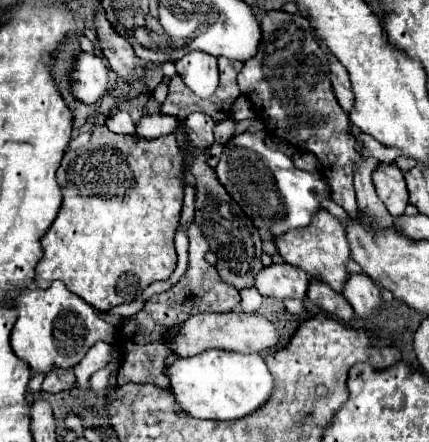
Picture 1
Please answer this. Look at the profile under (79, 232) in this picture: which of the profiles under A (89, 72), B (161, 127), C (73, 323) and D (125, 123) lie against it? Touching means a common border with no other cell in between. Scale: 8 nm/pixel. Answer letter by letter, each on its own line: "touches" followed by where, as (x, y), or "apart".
A: apart
B: touches (153, 139)
C: touches (71, 293)
D: touches (117, 133)

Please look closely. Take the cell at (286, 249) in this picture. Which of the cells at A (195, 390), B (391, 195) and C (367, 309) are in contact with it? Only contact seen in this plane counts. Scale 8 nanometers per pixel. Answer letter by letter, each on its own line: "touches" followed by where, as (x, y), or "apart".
A: apart
B: apart
C: touches (344, 283)

